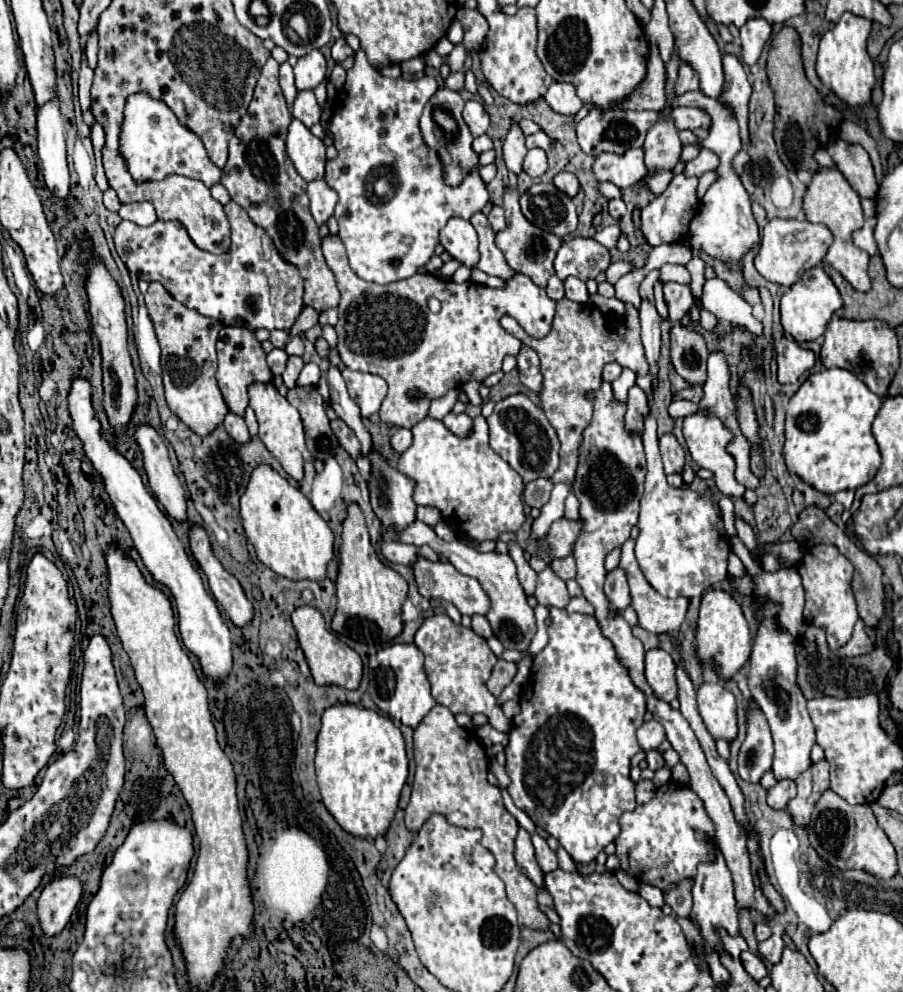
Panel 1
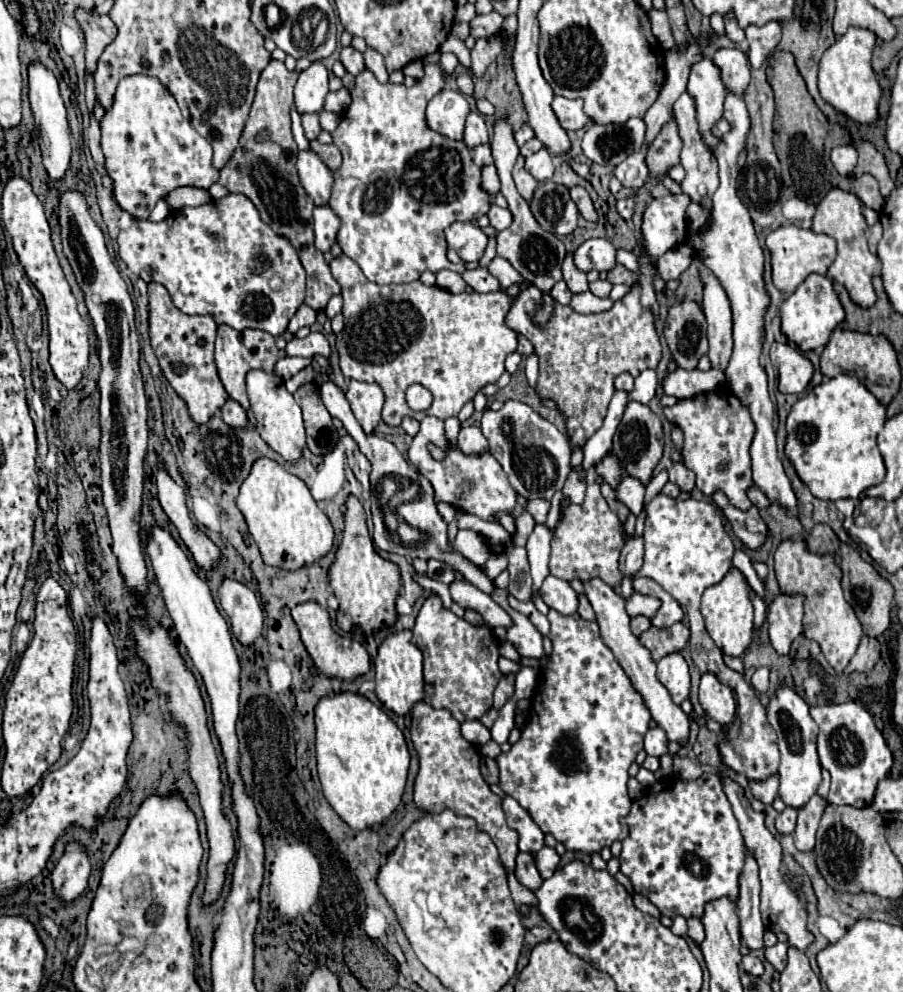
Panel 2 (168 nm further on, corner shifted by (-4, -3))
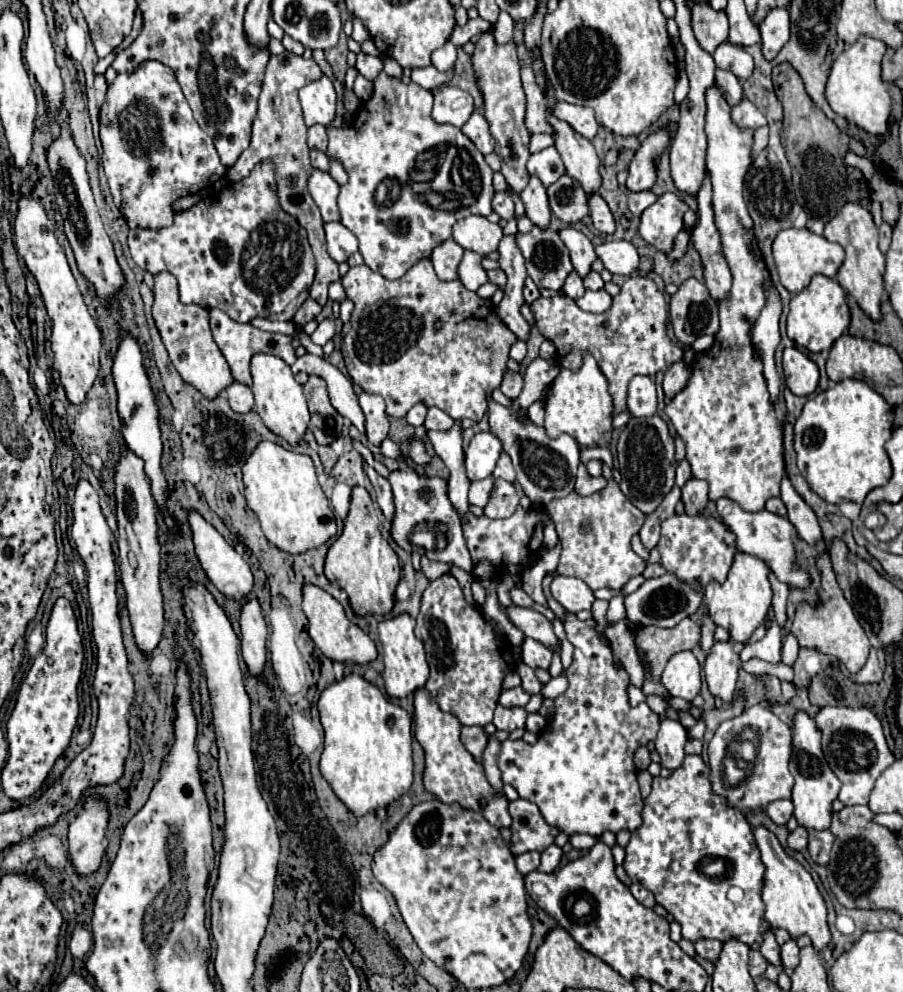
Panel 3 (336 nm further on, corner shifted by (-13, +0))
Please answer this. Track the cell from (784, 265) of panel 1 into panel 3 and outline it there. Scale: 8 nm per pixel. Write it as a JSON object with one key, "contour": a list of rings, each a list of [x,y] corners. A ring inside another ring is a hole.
{"contour":[[[789,228],[789,230],[781,230],[777,234],[777,238],[773,242],[773,258],[775,258],[775,266],[779,272],[781,284],[791,294],[797,294],[809,284],[813,274],[823,274],[823,276],[833,278],[845,260],[845,250],[839,244],[829,242],[823,236],[809,232],[807,228],[801,228],[801,230]]]}

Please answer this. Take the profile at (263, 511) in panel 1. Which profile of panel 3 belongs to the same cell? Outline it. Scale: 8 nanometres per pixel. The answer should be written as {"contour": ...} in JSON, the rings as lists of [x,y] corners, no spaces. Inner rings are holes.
{"contour":[[[259,442],[243,464],[245,500],[257,514],[261,528],[271,544],[289,554],[299,554],[317,548],[335,536],[335,516],[323,494],[313,460],[307,454],[297,454],[273,442]]]}

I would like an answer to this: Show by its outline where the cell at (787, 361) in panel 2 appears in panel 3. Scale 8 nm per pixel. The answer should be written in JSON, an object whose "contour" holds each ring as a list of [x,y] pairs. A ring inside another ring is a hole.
{"contour":[[[795,346],[785,348],[783,352],[783,372],[787,380],[787,388],[797,396],[811,396],[817,388],[819,370],[817,364],[799,352]]]}

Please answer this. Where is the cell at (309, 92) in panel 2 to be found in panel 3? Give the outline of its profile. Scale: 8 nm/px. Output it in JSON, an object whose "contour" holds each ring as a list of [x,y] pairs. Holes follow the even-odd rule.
{"contour":[[[323,76],[319,82],[311,82],[299,90],[299,100],[303,108],[303,118],[307,126],[329,126],[335,118],[335,106],[337,106],[337,94],[333,88],[333,82]]]}

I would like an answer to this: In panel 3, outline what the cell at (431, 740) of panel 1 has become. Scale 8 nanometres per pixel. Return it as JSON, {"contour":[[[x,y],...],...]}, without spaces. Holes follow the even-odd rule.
{"contour":[[[415,690],[415,738],[425,750],[425,774],[423,782],[425,788],[435,794],[441,802],[447,804],[461,804],[467,810],[479,810],[479,798],[487,800],[487,806],[481,810],[487,822],[491,822],[495,828],[509,828],[511,816],[507,812],[509,800],[505,796],[495,796],[491,784],[485,778],[483,766],[471,758],[471,754],[465,750],[465,746],[459,740],[461,724],[453,714],[443,714],[435,702],[435,698],[425,690]]]}

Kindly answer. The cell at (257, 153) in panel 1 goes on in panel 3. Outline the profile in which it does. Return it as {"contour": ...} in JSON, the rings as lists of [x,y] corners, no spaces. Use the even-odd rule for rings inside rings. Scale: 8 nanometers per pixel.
{"contour":[[[283,52],[279,56],[271,56],[267,70],[265,70],[265,80],[263,80],[263,92],[259,98],[259,112],[253,120],[253,138],[249,148],[239,156],[239,160],[235,162],[235,166],[229,168],[227,176],[231,182],[239,182],[241,178],[245,178],[253,166],[265,158],[275,162],[275,172],[277,172],[277,194],[279,194],[279,202],[281,208],[285,212],[289,212],[291,216],[297,218],[297,222],[307,230],[309,234],[309,244],[311,250],[315,254],[317,260],[317,272],[315,272],[315,282],[309,290],[311,298],[317,304],[325,304],[327,302],[327,288],[331,282],[339,280],[339,270],[337,270],[337,262],[327,254],[327,246],[325,246],[325,230],[323,230],[323,220],[319,214],[319,208],[315,206],[309,190],[307,190],[307,180],[313,172],[311,160],[309,160],[309,146],[307,146],[307,126],[303,122],[303,114],[301,114],[301,106],[299,106],[299,98],[297,92],[299,88],[303,88],[309,82],[315,82],[323,76],[319,64],[311,58],[305,60],[297,54],[291,52]]]}

